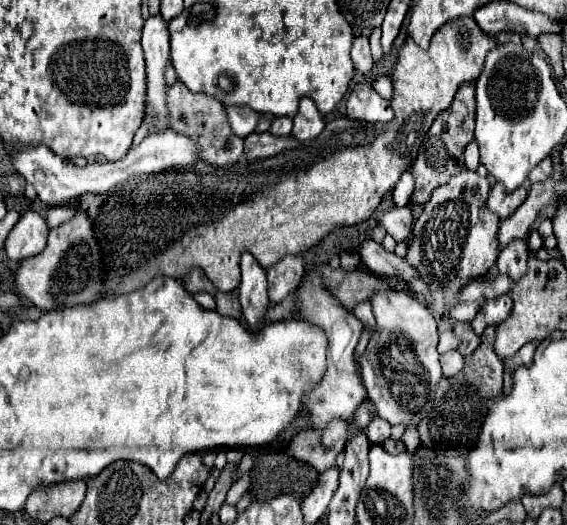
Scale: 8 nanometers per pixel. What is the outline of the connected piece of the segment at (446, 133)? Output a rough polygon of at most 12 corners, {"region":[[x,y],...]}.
{"region":[[459,87],[411,165],[413,205],[463,169],[475,87]]}

